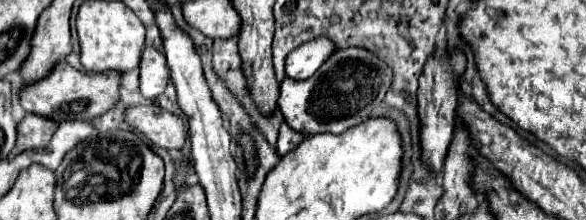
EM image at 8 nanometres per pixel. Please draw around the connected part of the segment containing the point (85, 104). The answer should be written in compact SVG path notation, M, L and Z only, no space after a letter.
M58 61L50 75L42 77L32 85L24 85L18 89L18 101L26 113L44 115L56 123L66 119L94 119L106 113L118 101L120 73L84 73L70 67L66 61Z

